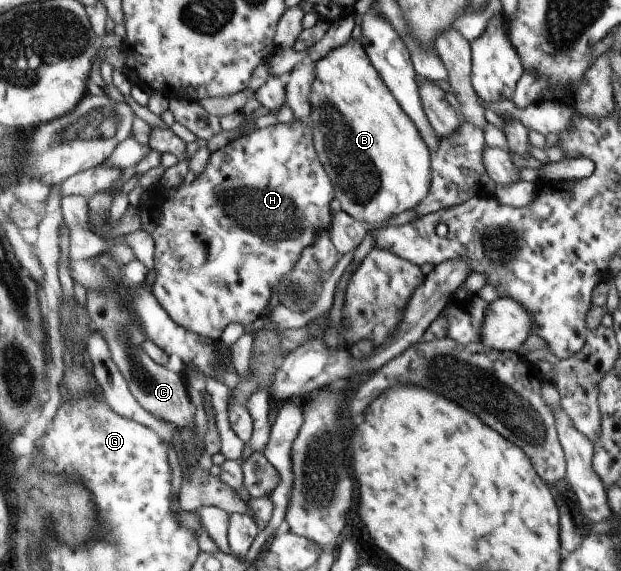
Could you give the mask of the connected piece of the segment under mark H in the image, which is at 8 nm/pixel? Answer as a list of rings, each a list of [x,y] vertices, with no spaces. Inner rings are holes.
[[[294,119],[283,124],[271,124],[265,128],[258,128],[249,135],[239,136],[212,152],[204,171],[189,185],[164,188],[159,186],[159,191],[164,192],[163,204],[160,207],[158,226],[152,232],[154,239],[154,271],[155,282],[152,285],[152,292],[158,301],[165,307],[165,310],[173,317],[178,325],[192,330],[201,336],[209,337],[217,343],[230,323],[254,323],[265,312],[272,291],[283,278],[293,271],[298,260],[301,259],[305,249],[314,243],[321,229],[330,231],[333,225],[333,211],[330,209],[332,199],[336,198],[336,187],[331,181],[329,173],[326,173],[317,149],[314,145],[313,129],[310,122],[301,122]]]

